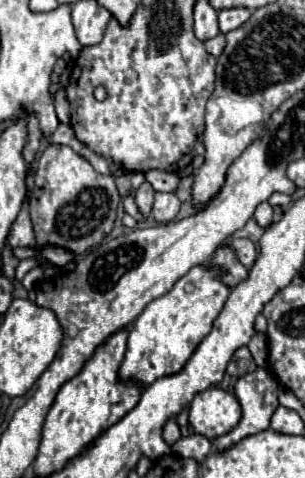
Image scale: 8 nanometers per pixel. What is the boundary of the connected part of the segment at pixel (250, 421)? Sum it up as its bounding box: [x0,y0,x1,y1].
[213,367,279,451]

